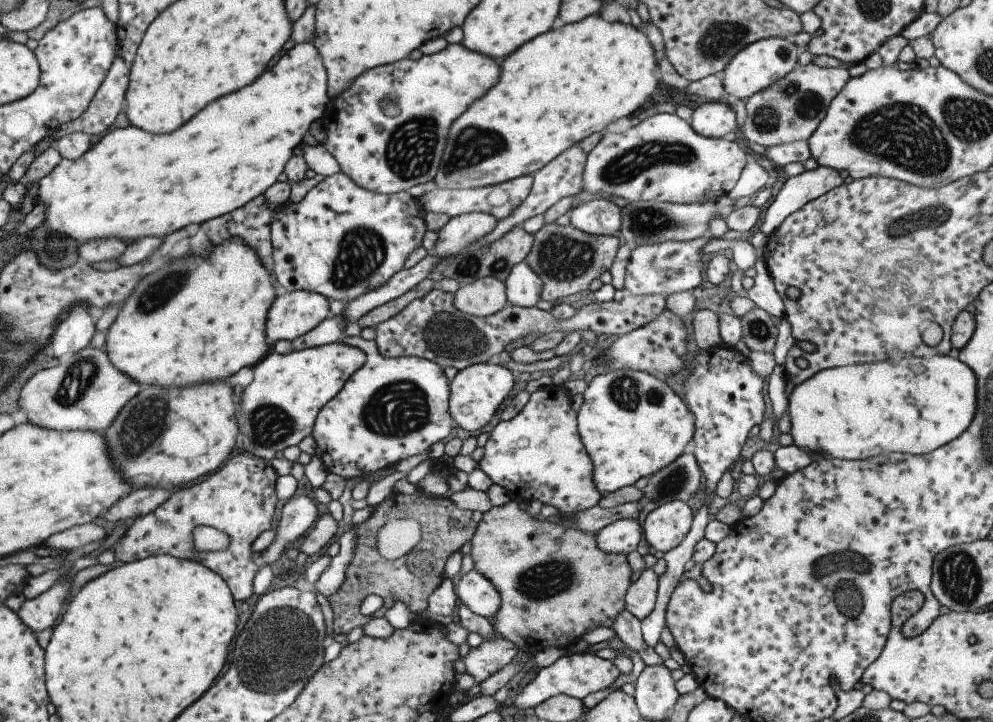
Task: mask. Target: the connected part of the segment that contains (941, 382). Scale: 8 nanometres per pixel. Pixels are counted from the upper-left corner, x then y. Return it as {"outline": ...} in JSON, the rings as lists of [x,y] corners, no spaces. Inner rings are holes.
{"outline":[[[948,354],[909,356],[901,360],[824,369],[795,385],[789,394],[786,409],[790,423],[788,434],[793,445],[810,458],[818,455],[820,458],[855,461],[889,452],[926,454],[952,442],[969,427],[975,411],[975,382],[973,372]]]}

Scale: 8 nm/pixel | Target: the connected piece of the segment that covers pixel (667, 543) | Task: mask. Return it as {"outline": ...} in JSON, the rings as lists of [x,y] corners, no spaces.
{"outline":[[[673,499],[645,515],[640,528],[650,550],[665,553],[683,540],[691,522],[691,510],[687,504]]]}

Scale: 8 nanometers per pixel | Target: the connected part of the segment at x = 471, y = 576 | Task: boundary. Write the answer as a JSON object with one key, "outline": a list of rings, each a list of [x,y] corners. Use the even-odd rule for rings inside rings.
{"outline":[[[474,569],[456,578],[455,595],[461,605],[468,607],[473,614],[491,620],[498,610],[500,597],[492,585]]]}

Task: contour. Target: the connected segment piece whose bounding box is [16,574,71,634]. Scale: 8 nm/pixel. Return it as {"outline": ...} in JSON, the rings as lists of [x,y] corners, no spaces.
{"outline":[[[65,574],[46,592],[33,599],[25,599],[23,604],[21,604],[16,616],[34,634],[46,628],[53,628],[53,624],[57,622],[63,598],[66,597],[71,582],[71,578],[65,578],[64,576]]]}

